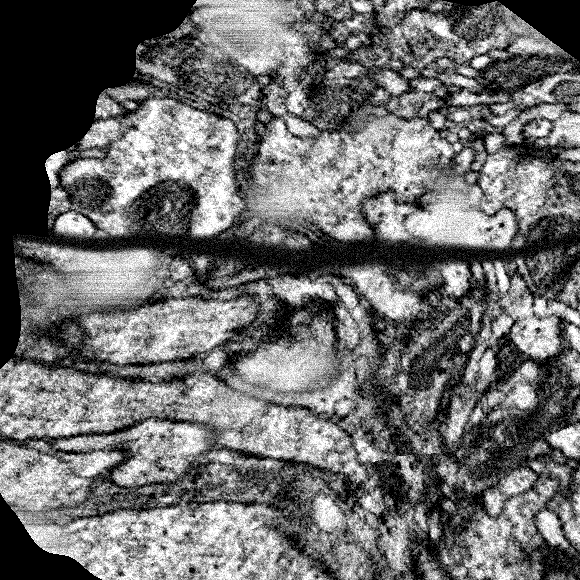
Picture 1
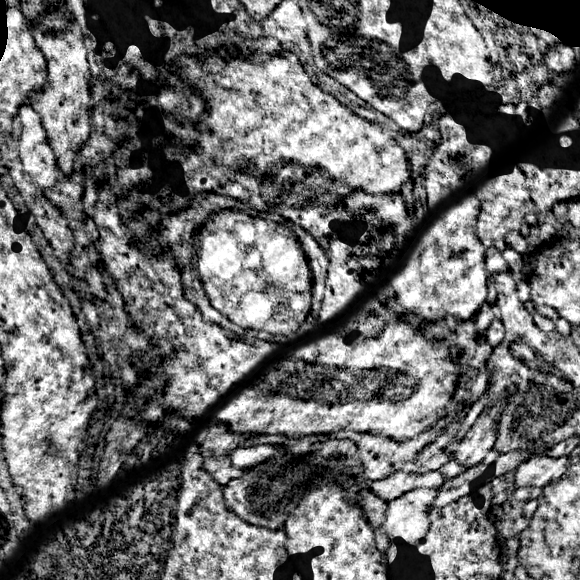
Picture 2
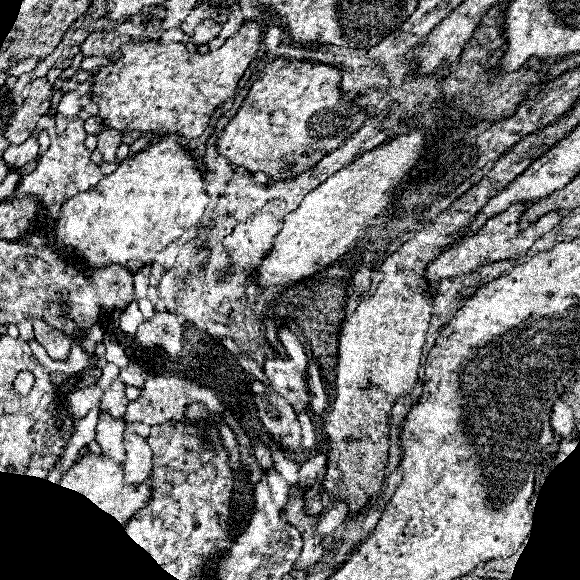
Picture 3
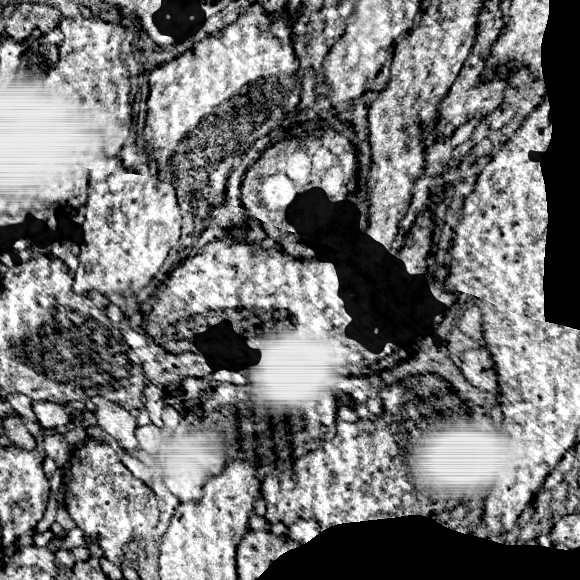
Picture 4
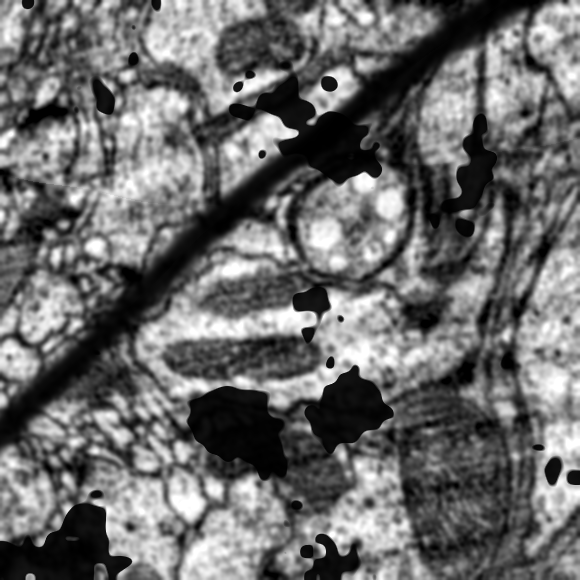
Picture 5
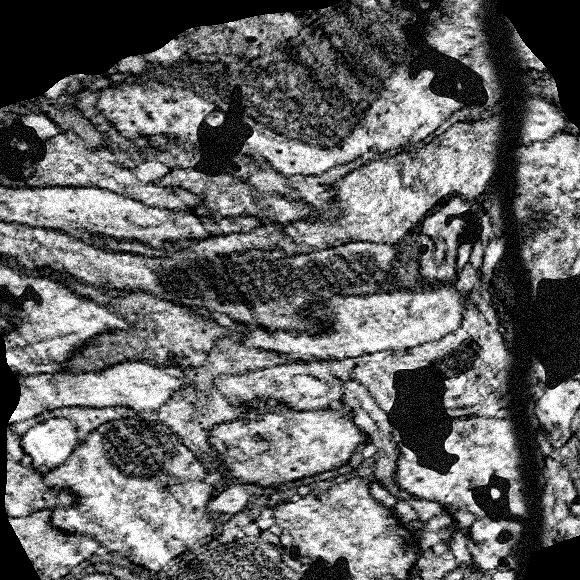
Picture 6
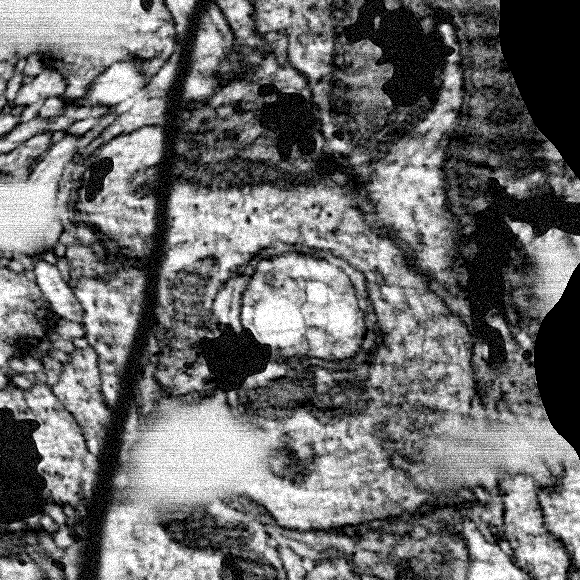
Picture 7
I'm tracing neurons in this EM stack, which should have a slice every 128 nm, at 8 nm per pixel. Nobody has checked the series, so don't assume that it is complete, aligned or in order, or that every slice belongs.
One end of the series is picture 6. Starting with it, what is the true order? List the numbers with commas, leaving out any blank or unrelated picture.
6, 3, 1, 4, 5, 2, 7

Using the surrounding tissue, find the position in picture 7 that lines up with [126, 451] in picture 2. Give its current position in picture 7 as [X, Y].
[422, 121]

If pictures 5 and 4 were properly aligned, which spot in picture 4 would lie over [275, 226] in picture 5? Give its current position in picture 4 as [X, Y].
[232, 193]

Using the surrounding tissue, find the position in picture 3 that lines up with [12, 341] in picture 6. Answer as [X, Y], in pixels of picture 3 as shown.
[534, 9]

